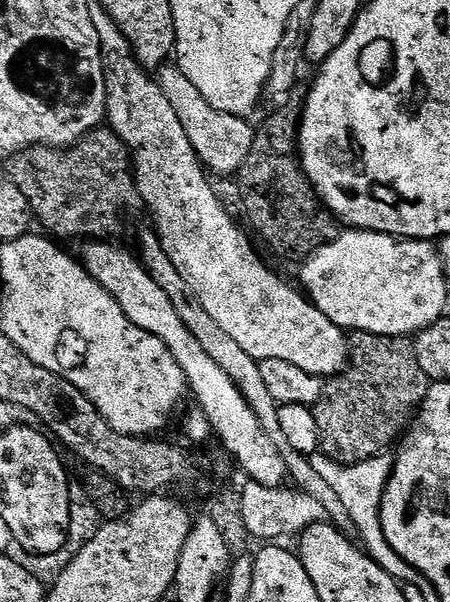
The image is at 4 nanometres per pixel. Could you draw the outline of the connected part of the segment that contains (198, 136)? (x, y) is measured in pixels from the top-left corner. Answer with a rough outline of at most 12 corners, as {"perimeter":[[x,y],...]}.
{"perimeter":[[174,64],[157,80],[202,166],[238,174],[254,143],[244,116],[209,105]]}

